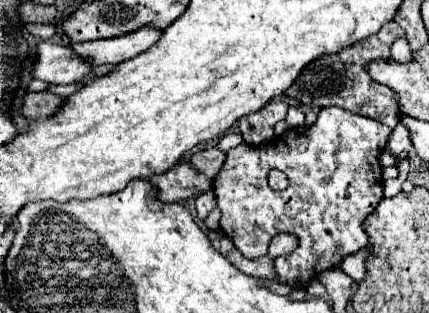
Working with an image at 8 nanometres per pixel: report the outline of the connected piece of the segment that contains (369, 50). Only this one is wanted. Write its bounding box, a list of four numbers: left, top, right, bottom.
[283,22,405,128]

